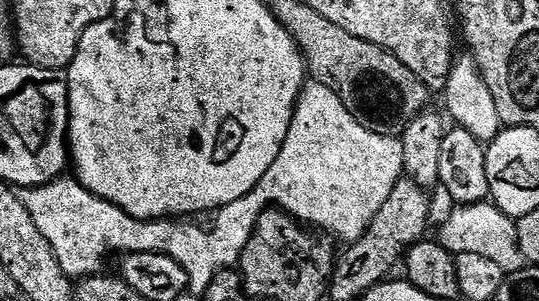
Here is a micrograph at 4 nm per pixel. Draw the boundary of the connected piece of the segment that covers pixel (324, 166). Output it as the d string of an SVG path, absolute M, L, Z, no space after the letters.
M310 81L307 82L306 86L302 88L302 95L298 98L298 108L294 110L292 125L288 131L288 137L280 149L280 157L276 157L276 161L272 165L272 169L268 169L268 173L264 173L264 177L261 179L261 181L259 181L257 185L255 185L255 187L253 187L251 191L244 197L240 197L240 201L232 201L228 204L228 206L221 208L221 210L217 212L216 218L218 218L218 225L214 226L210 232L194 224L197 222L179 219L176 217L171 217L168 219L144 220L140 218L134 218L131 215L125 215L124 212L120 210L120 208L113 207L113 205L111 205L108 201L104 201L100 197L96 197L90 190L73 178L70 178L70 180L66 179L67 177L60 177L44 186L19 188L17 192L21 203L24 205L25 209L28 210L29 216L32 217L33 223L36 225L40 233L44 234L45 240L48 241L50 245L52 245L52 251L54 254L56 254L56 259L58 260L60 267L71 279L81 279L94 274L99 274L105 268L103 267L104 261L107 259L110 253L118 253L117 255L125 255L136 252L154 252L158 254L164 254L168 257L172 257L174 261L185 267L187 271L191 273L197 273L197 271L202 267L202 250L204 250L205 247L209 245L209 243L216 242L217 239L222 241L223 247L222 252L220 252L218 255L219 261L222 262L218 265L219 270L228 271L231 270L232 265L237 264L239 260L241 260L242 250L244 249L244 245L248 245L248 241L250 240L250 232L254 229L254 223L257 222L260 216L262 216L262 212L269 211L271 209L281 209L286 211L293 217L293 219L297 219L298 222L303 225L309 225L311 228L317 229L319 232L325 233L327 236L333 237L335 240L343 239L343 244L349 245L351 243L355 243L356 240L359 239L359 237L361 237L368 229L368 225L374 220L376 213L380 213L380 205L384 205L384 201L388 201L388 193L392 193L392 189L398 184L399 179L403 178L403 165L404 149L402 148L401 138L395 137L393 135L381 135L372 129L368 129L352 115L349 109L345 107L344 101L340 98L340 96L332 89L328 89L328 85Z

